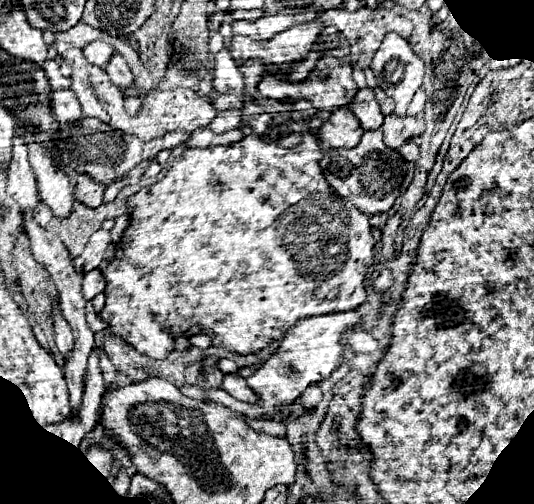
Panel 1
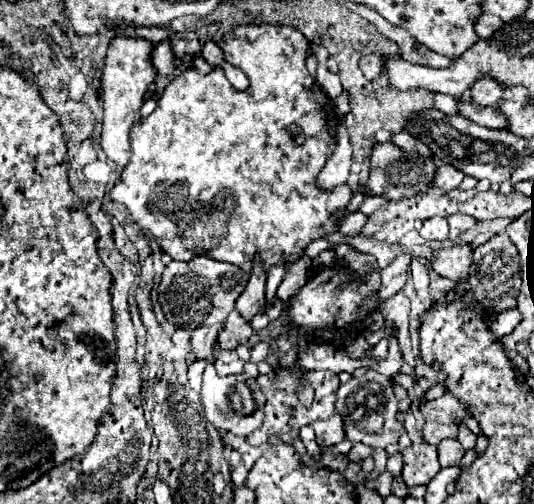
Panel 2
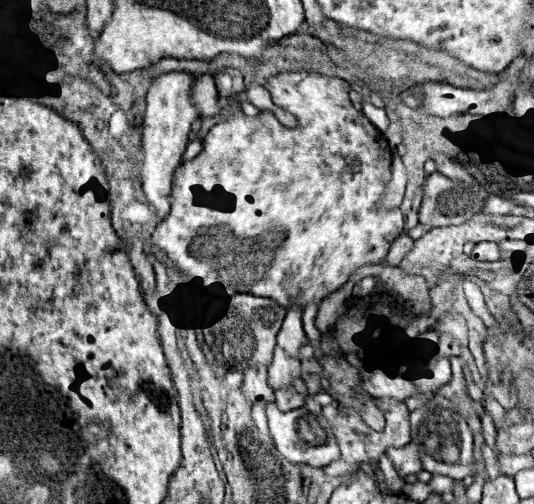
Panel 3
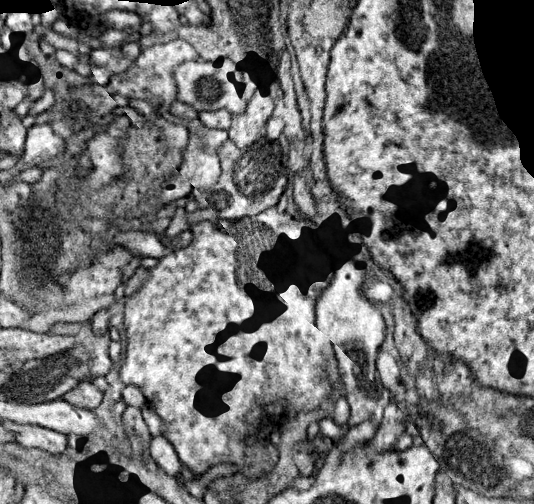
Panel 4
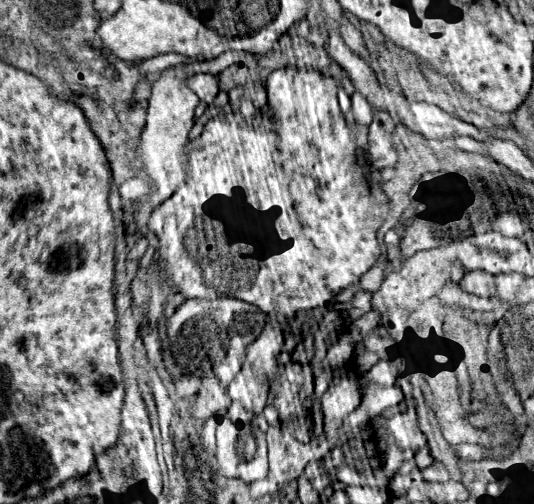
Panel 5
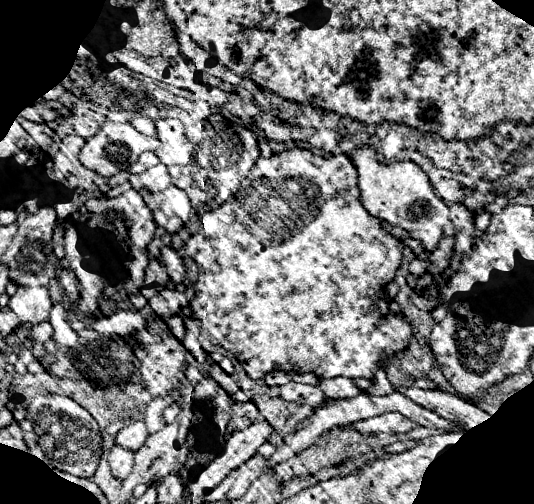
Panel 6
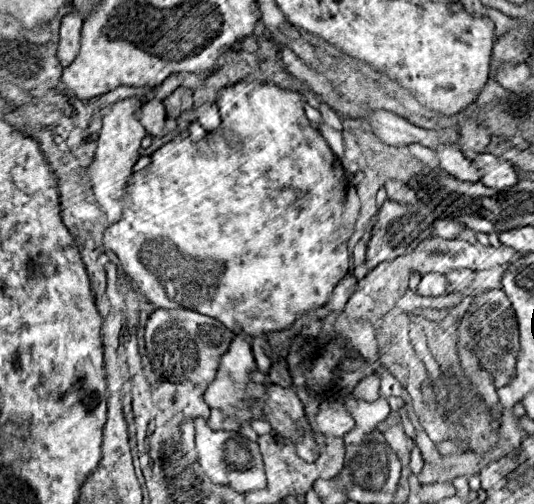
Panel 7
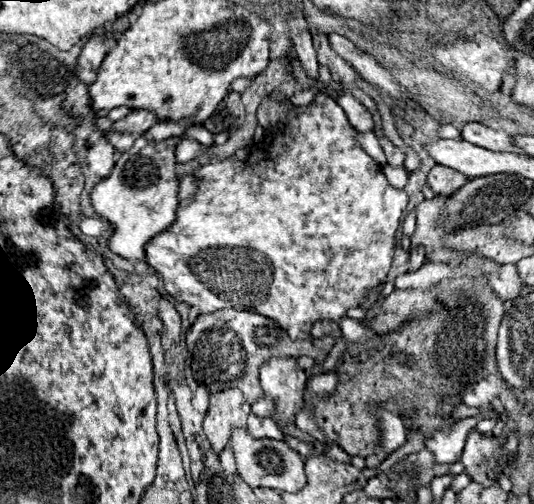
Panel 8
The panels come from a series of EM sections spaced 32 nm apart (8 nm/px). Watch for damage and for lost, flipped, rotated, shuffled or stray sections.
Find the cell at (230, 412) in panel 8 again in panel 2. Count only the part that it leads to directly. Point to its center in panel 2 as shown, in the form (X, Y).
(203, 341)

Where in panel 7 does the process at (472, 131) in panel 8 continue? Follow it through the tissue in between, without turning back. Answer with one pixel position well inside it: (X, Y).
(450, 159)

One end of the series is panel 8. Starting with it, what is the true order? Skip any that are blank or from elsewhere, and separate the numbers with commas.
8, 4, 6, 1, 5, 7, 3, 2

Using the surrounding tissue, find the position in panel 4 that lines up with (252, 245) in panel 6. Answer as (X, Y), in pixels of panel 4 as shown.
(228, 277)

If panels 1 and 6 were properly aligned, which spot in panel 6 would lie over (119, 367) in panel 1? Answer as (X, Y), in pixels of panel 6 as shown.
(424, 372)

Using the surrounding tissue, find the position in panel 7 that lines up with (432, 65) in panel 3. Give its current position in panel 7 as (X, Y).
(390, 98)

